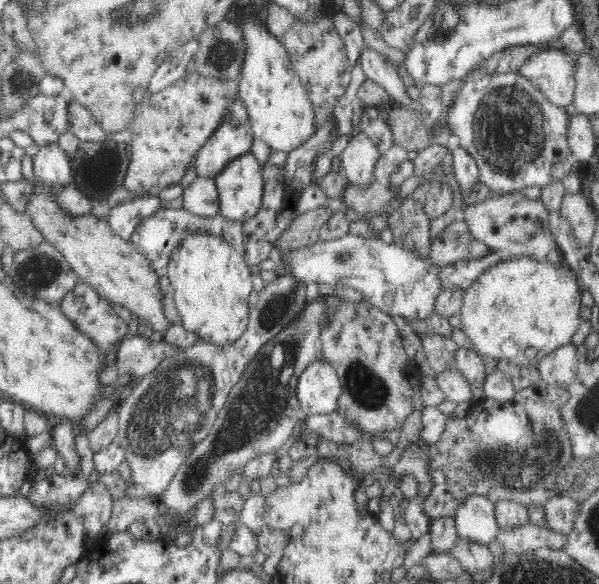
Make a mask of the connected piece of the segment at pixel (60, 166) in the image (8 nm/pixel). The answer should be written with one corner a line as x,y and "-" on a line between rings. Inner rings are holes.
58,144
41,147
32,160
36,180
41,180
45,184
65,186
73,182
71,163

